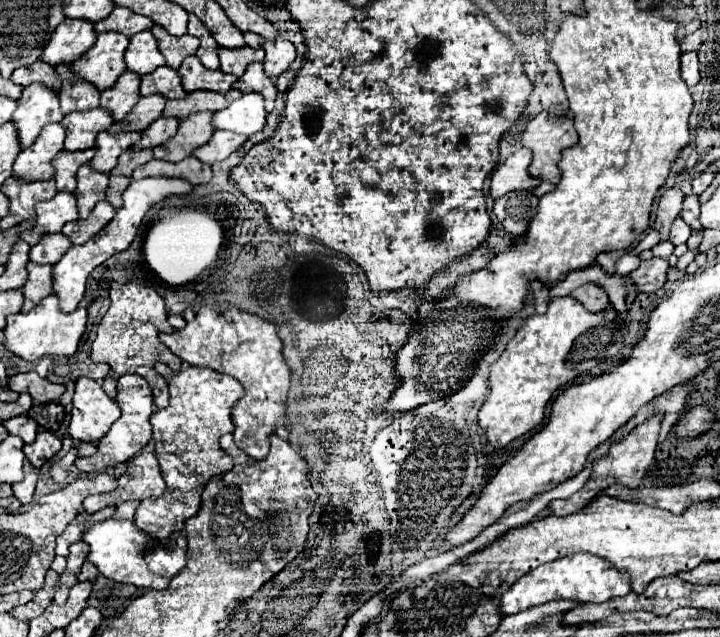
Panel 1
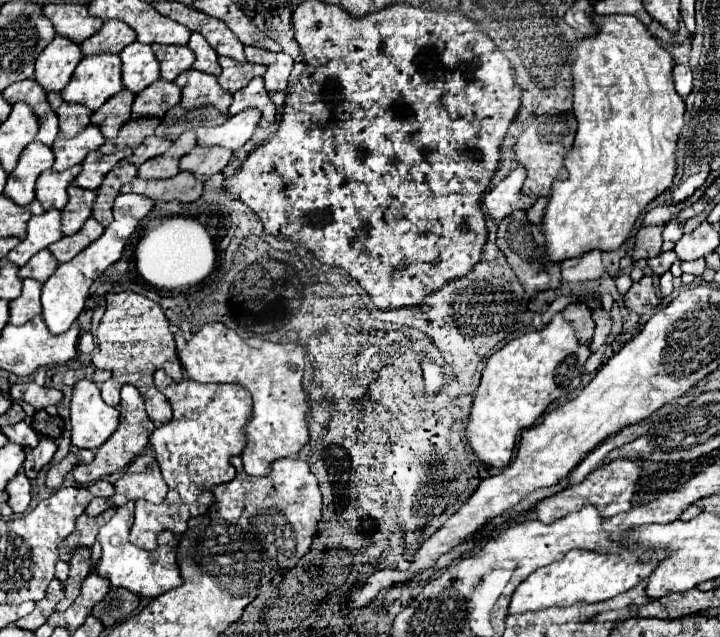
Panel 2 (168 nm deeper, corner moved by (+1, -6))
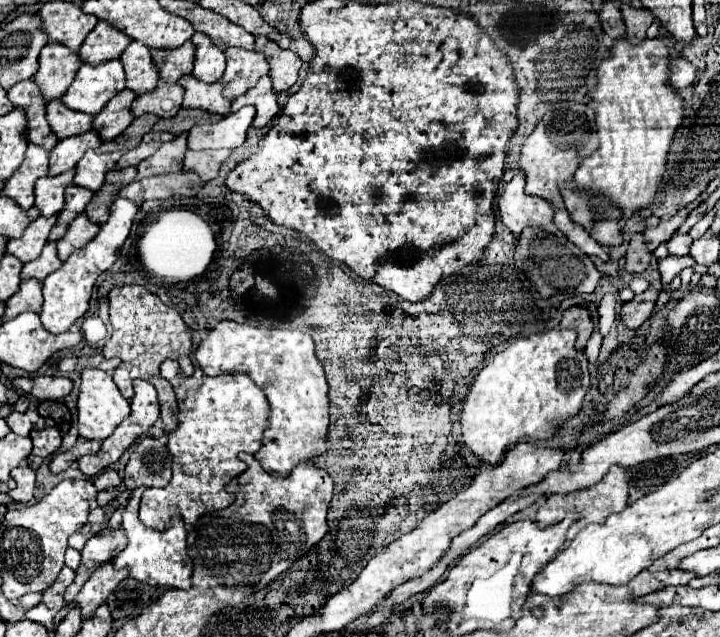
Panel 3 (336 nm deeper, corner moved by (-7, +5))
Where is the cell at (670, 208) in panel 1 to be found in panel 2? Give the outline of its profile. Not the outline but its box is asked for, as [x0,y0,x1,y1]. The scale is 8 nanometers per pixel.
[629,225,661,259]

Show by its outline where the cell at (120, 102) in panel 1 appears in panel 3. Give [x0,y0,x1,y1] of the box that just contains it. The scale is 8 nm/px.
[93,90,135,142]

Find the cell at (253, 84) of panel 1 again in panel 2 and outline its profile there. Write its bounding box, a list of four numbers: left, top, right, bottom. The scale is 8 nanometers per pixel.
[229,77,275,127]

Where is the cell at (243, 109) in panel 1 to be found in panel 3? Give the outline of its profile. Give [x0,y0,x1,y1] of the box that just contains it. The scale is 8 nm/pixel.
[187,106,255,150]

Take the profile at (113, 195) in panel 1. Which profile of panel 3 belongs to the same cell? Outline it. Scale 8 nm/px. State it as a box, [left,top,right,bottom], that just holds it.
[85,184,115,224]

